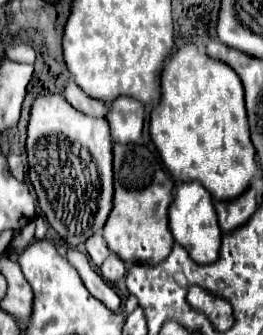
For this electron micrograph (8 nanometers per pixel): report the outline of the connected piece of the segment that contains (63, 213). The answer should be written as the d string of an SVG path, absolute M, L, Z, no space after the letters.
M43 94L35 98L25 140L29 182L35 188L37 202L51 228L69 246L73 246L67 250L67 260L79 272L85 288L107 308L117 310L121 306L121 298L93 270L89 258L75 250L75 246L103 230L103 224L111 212L111 144L109 124L105 118L93 118L75 110L61 94Z

